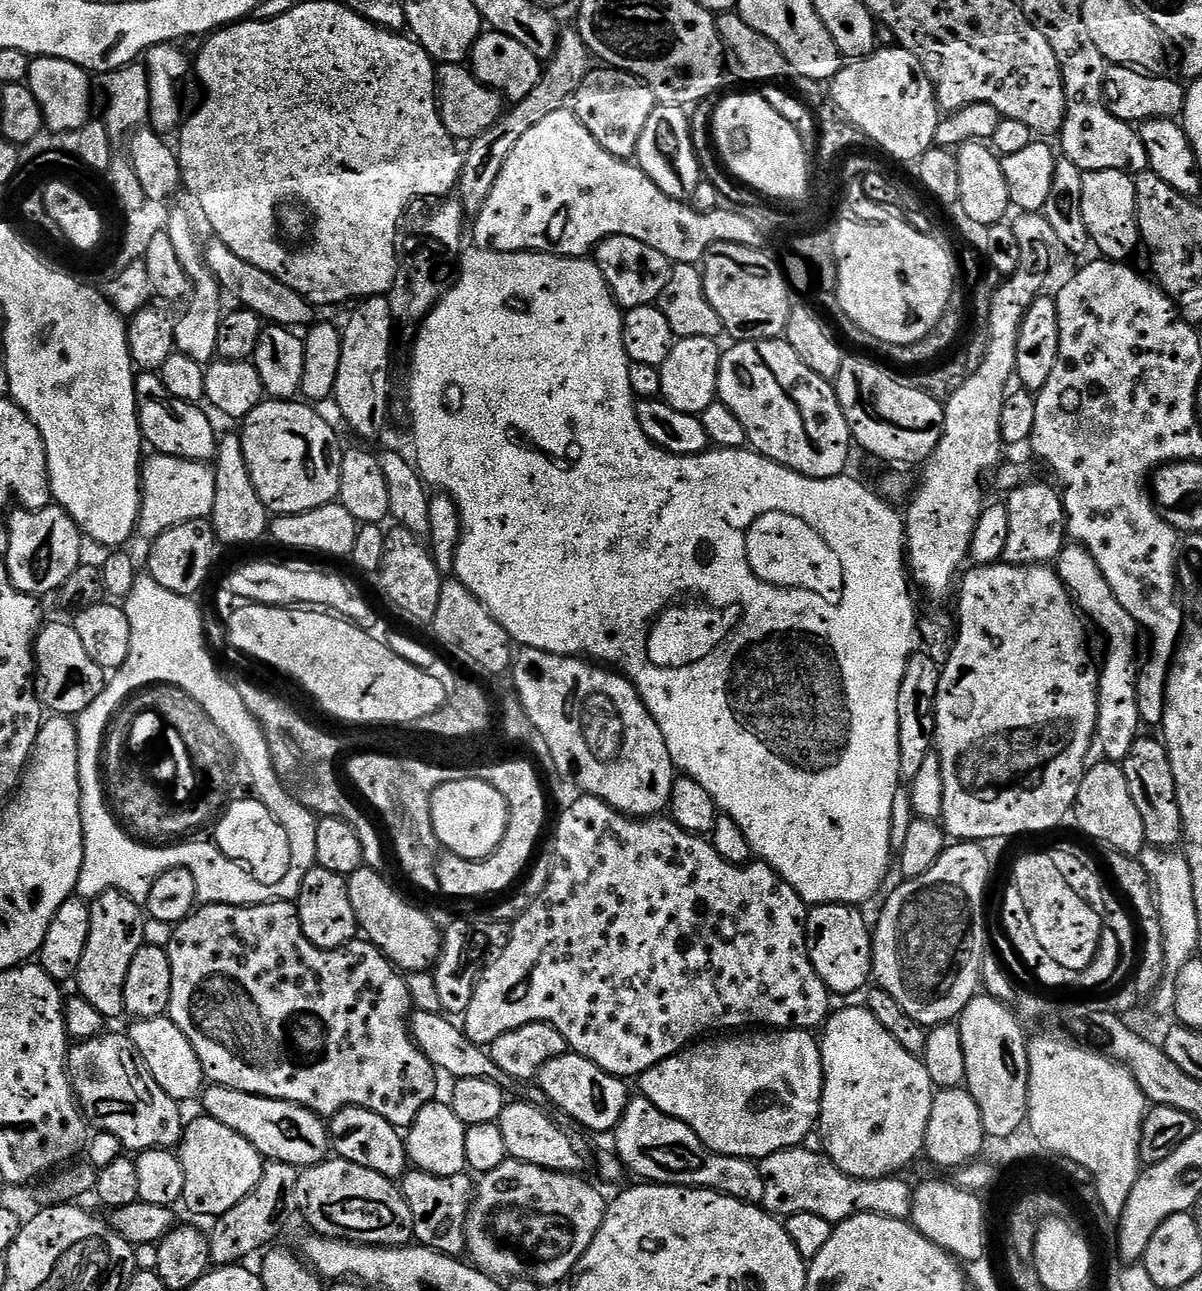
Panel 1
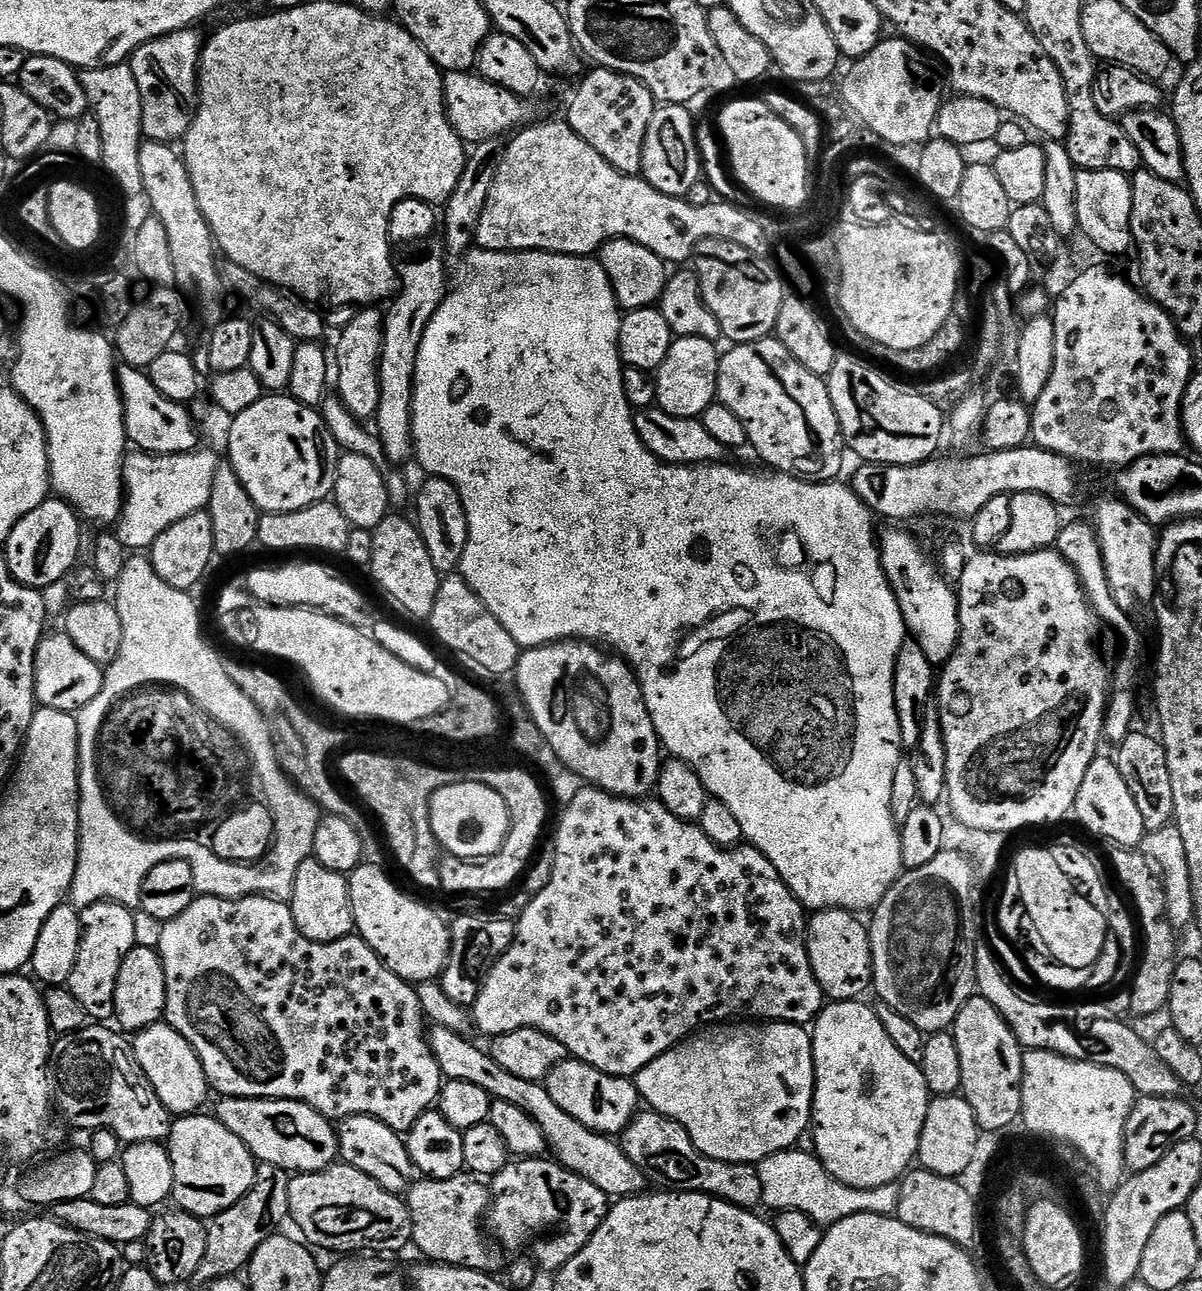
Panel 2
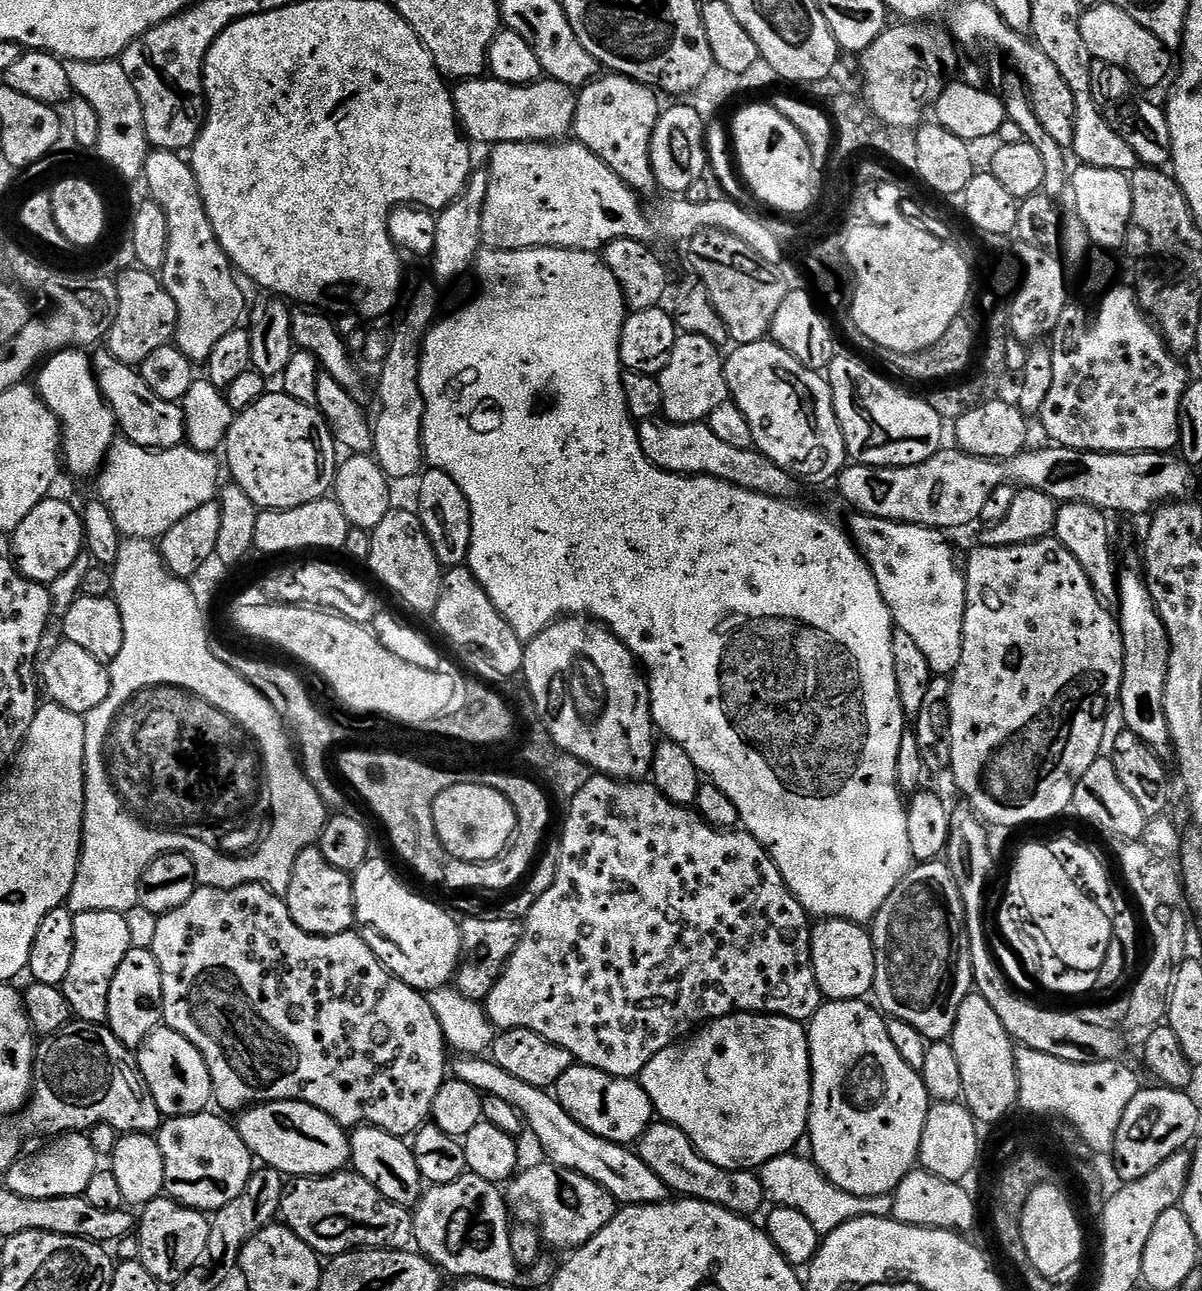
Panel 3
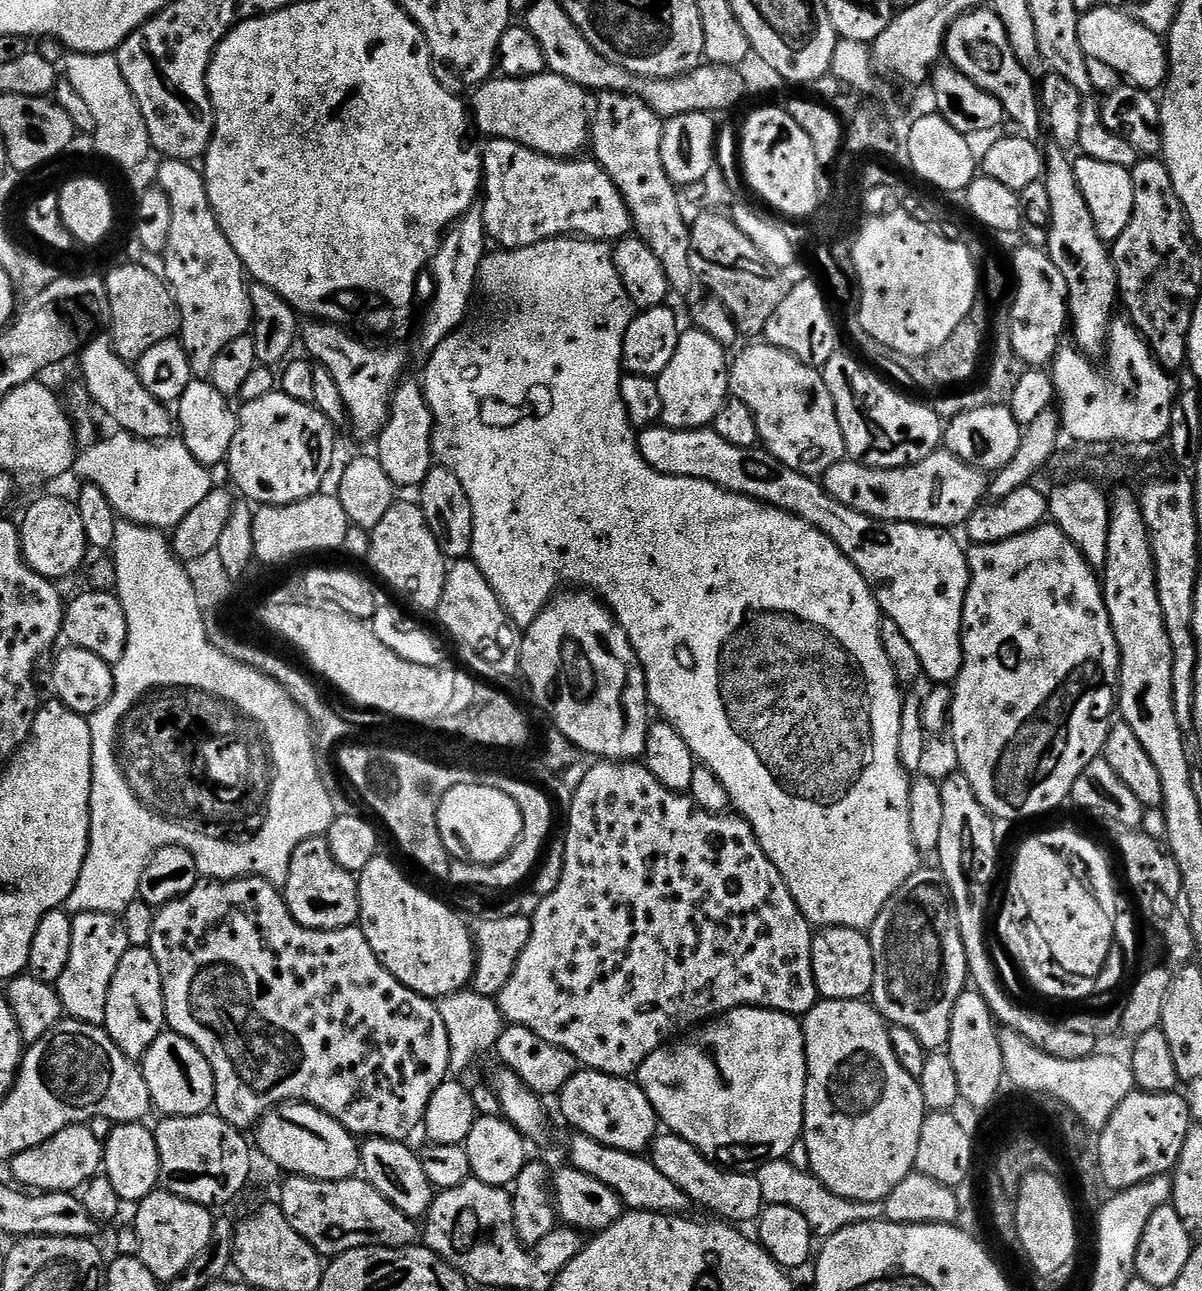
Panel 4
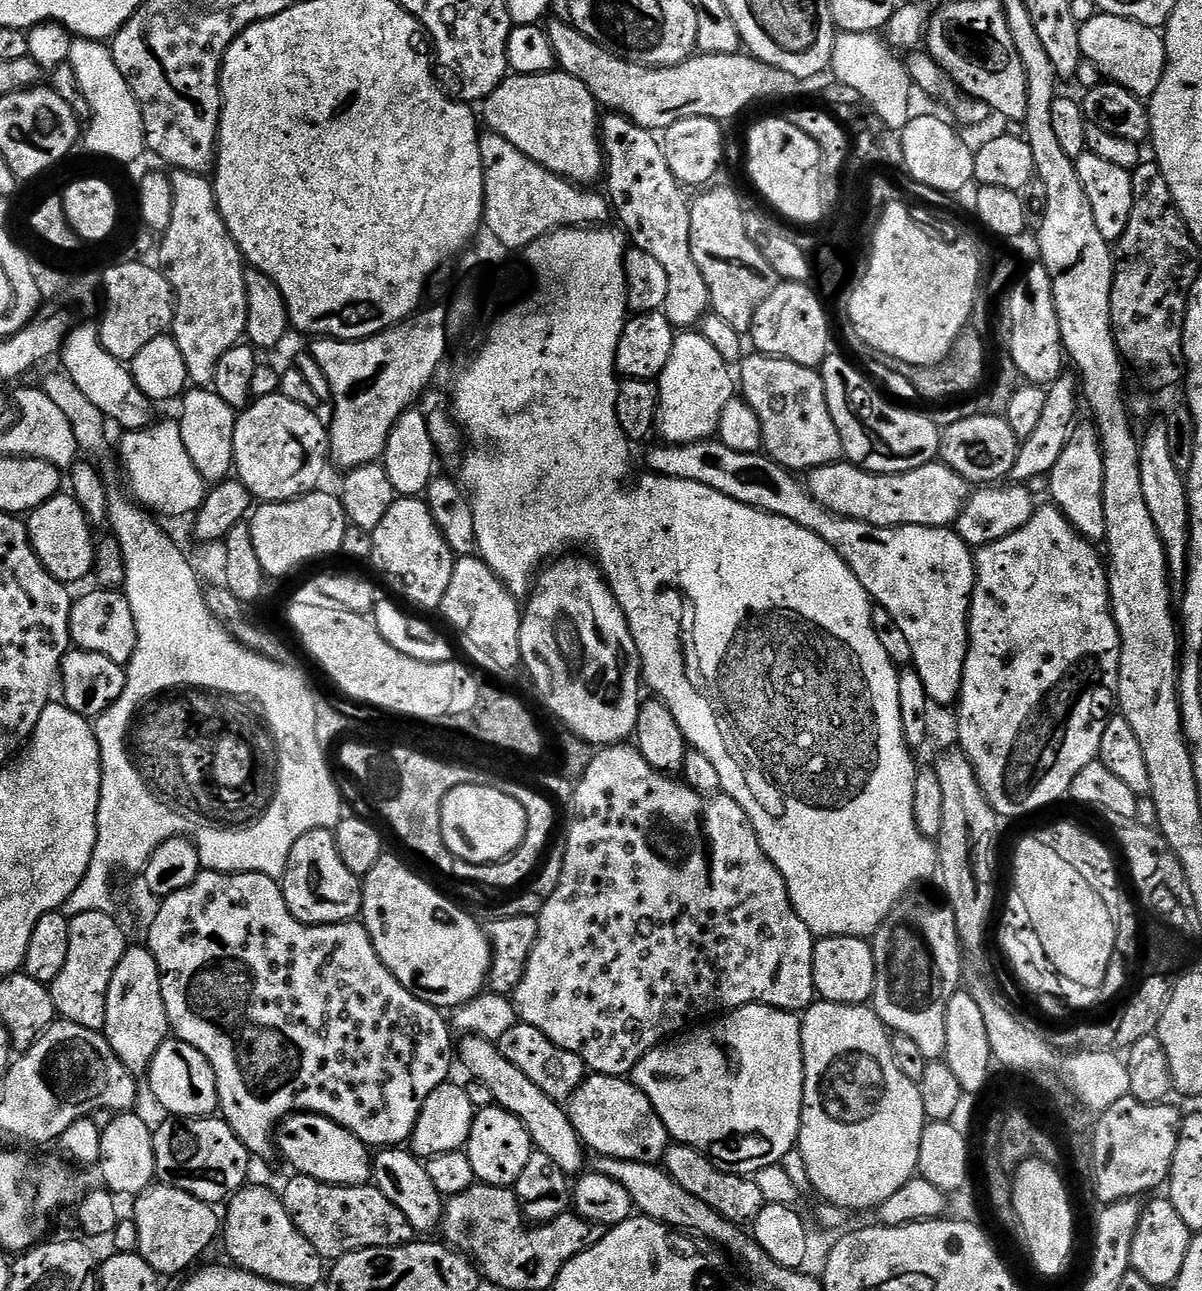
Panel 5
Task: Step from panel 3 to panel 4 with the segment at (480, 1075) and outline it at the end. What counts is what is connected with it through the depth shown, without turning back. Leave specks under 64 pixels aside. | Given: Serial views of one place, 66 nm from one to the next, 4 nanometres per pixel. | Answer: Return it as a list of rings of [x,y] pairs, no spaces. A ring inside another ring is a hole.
[[[573,1135],[572,1149],[568,1156],[571,1167],[577,1168],[582,1174],[590,1178],[598,1178],[602,1186],[610,1186],[614,1194],[618,1194],[621,1205],[634,1212],[663,1212],[665,1214],[684,1214],[690,1208],[687,1194],[678,1190],[666,1174],[661,1174],[658,1166],[654,1166],[651,1159],[644,1154],[623,1152],[617,1148],[606,1146],[589,1136]]]

